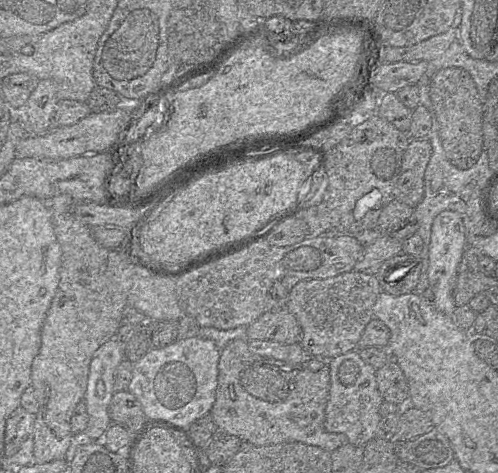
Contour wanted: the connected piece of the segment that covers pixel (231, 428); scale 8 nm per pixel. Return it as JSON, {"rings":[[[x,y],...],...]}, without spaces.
{"rings":[[[234,339],[220,352],[216,399],[210,415],[218,430],[239,438],[244,444],[268,446],[301,442],[332,452],[348,442],[341,433],[329,433],[324,428],[325,409],[329,398],[329,360],[311,357],[299,364],[286,364],[253,353],[248,339]]]}

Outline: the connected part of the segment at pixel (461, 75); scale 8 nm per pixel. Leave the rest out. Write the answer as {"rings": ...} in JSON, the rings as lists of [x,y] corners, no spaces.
{"rings":[[[457,67],[443,68],[435,72],[429,79],[429,96],[432,101],[431,116],[436,115],[436,123],[439,124],[439,134],[447,159],[456,167],[466,169],[475,164],[482,150],[482,103],[477,88],[470,74]]]}

